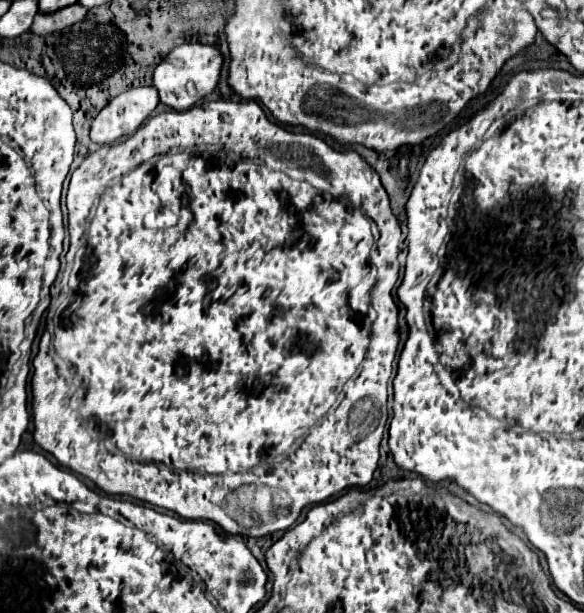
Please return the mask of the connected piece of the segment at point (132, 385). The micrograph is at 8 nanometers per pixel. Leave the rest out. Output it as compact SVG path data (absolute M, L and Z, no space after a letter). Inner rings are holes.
M223 99L194 105L188 111L184 111L184 113L182 111L158 113L156 117L148 119L148 123L144 123L130 139L126 139L122 143L114 143L114 145L104 145L98 151L90 153L80 163L80 167L72 173L70 187L68 187L68 197L66 197L68 230L70 234L70 246L66 257L74 256L70 281L68 281L70 295L56 309L54 315L47 316L52 318L48 321L48 332L43 332L39 343L38 355L32 361L32 365L34 365L34 375L32 375L32 423L34 423L32 439L34 439L34 443L40 445L44 451L52 453L62 467L68 467L70 471L74 471L74 473L82 475L84 479L92 481L98 489L102 489L108 495L130 495L134 499L148 501L154 507L174 511L176 515L180 515L184 519L208 519L212 523L218 523L228 533L246 535L246 537L264 537L264 535L274 533L274 531L286 531L286 529L290 529L296 523L300 511L306 505L322 503L328 497L332 497L332 495L336 495L336 493L340 493L342 489L348 489L348 487L366 487L372 481L372 475L374 475L374 471L378 467L378 457L380 457L378 447L380 447L384 425L386 425L386 419L388 419L388 411L386 411L386 385L388 385L388 379L390 379L390 373L392 373L392 361L394 361L394 355L396 355L396 345L398 345L396 343L396 339L398 339L398 333L396 333L398 331L398 307L392 301L392 289L396 287L398 267L400 267L398 259L396 259L398 251L400 251L400 225L398 225L398 219L392 213L392 209L390 209L388 193L384 191L378 175L370 175L370 179L368 179L368 175L364 175L366 167L368 165L364 163L364 159L356 151L352 151L352 149L336 151L324 139L320 139L316 135L310 135L310 133L294 135L286 127L270 121L256 101L236 103ZM368 219L372 219L378 225L378 231L380 231L380 239L376 243L378 251L376 251L376 257L374 257L376 267L370 261L370 251L372 251L372 245L374 245L374 237L372 237ZM368 295L371 297L372 307L378 313L376 321L372 322L368 319L368 307L370 307L370 297ZM364 401L366 401L366 411L360 411L358 403L364 403Z

